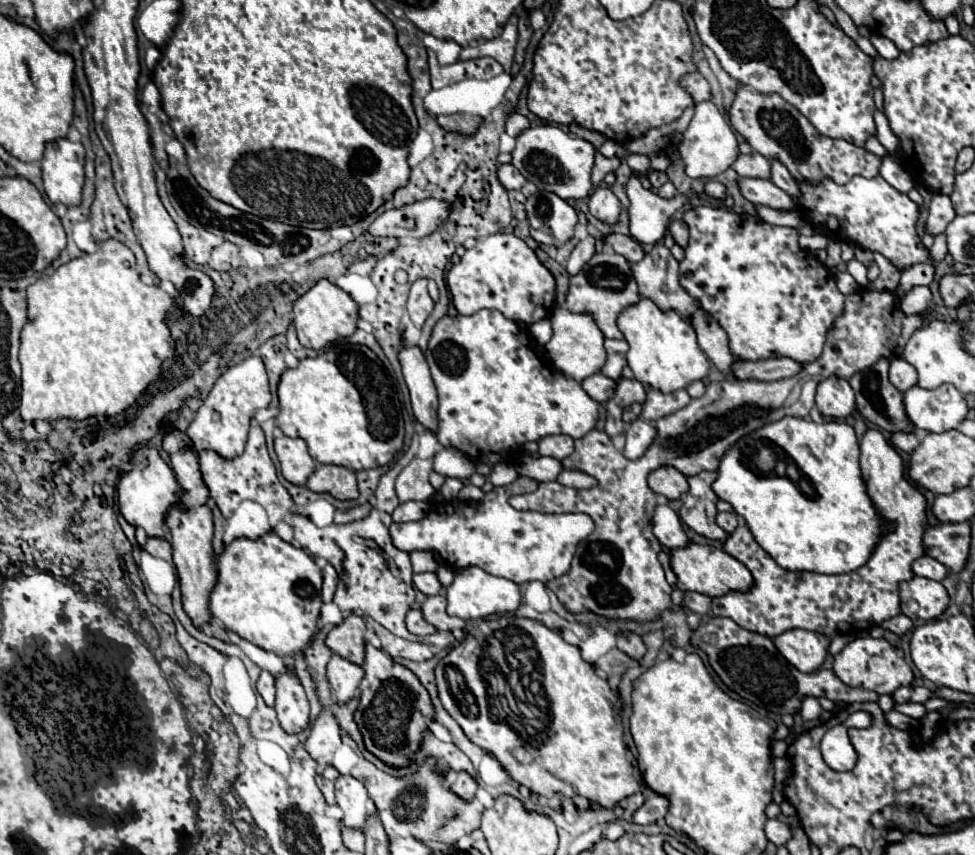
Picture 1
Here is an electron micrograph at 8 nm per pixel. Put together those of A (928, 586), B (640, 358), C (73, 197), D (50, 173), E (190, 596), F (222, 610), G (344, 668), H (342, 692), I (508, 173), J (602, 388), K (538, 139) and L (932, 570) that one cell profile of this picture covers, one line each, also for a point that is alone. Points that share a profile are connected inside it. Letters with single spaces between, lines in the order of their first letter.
A
B
C D
E
F
G H
I
J
K
L

